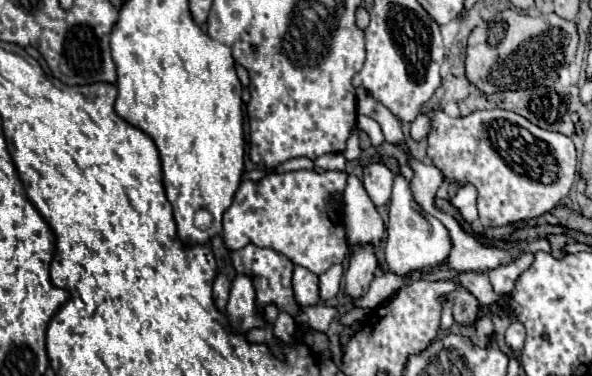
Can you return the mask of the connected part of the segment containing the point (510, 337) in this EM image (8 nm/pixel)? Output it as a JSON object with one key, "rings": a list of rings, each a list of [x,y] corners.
{"rings":[[[514,320],[508,330],[506,330],[506,344],[514,350],[514,352],[520,352],[522,350],[522,344],[524,344],[524,338],[526,338],[526,328],[522,322]]]}

